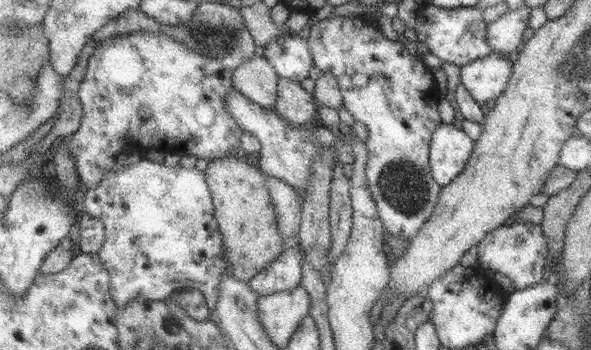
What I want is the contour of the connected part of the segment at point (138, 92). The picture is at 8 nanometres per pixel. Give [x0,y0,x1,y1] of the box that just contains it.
[63,30,246,190]

